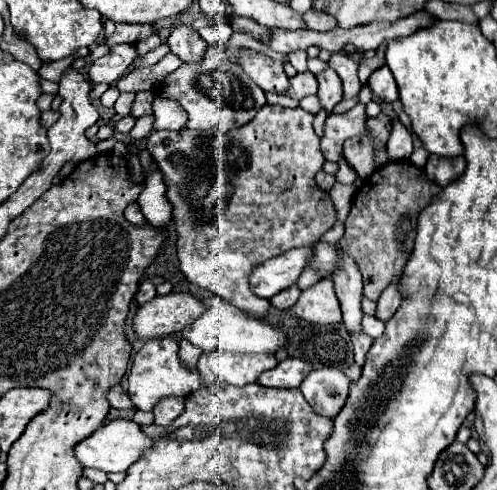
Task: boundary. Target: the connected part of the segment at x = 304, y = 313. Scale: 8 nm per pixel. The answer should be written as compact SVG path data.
M329 277L321 279L309 289L303 289L299 301L291 309L297 317L309 323L339 323L341 321L339 301L333 289L333 281Z

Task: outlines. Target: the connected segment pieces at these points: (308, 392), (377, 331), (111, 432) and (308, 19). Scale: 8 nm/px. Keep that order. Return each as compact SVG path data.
M333 367L311 371L301 383L301 391L317 415L333 419L345 405L351 379Z
M363 315L363 319L361 319L361 329L363 329L363 333L367 333L367 335L373 337L373 339L383 333L383 327L385 327L385 323L379 321L379 319L373 317L373 315Z
M115 419L111 423L105 423L89 439L81 441L75 447L75 455L85 467L97 467L97 469L111 473L111 471L127 471L151 447L153 447L153 439L147 437L137 423L125 421L125 419Z
M309 9L305 15L303 15L305 23L309 29L315 29L315 31L331 31L333 27L337 27L337 19L333 19L333 15L327 15L327 13L321 13L321 11L313 11Z

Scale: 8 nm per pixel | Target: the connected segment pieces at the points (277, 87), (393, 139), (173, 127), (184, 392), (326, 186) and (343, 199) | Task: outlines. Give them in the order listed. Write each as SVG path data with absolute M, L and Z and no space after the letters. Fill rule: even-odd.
M243 49L239 57L239 65L263 91L285 95L287 89L291 87L289 77L283 71L283 63L273 61L267 55L261 55L251 49Z
M383 103L381 105L383 113L387 113L392 120L392 130L389 141L387 141L387 149L389 149L389 161L409 161L411 153L413 153L412 134L409 130L396 118L391 107L391 103Z
M155 95L153 101L153 117L155 117L155 129L165 131L181 131L185 127L185 109L173 99L165 99L161 95Z
M175 337L165 339L149 339L133 359L133 365L129 369L129 397L133 399L135 407L141 411L153 411L153 407L165 399L165 397L187 397L203 387L201 375L197 369L189 369L179 359L179 343Z
M321 170L316 174L315 181L320 189L329 191L336 182L336 179L334 175L330 175Z
M335 183L335 187L329 191L331 195L331 201L335 205L335 211L337 211L337 219L343 223L347 219L347 213L349 213L349 207L351 207L351 199L355 195L355 187L353 185L341 185L341 183Z

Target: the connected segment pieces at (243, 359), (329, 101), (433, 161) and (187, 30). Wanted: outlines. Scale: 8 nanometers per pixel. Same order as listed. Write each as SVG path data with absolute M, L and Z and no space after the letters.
M227 351L209 353L209 367L219 379L229 385L243 387L257 381L257 377L277 365L275 355L233 355Z
M325 69L323 73L317 75L317 81L319 81L317 97L321 101L321 109L331 113L333 107L341 101L341 79L333 69Z
M431 155L427 165L425 165L425 173L429 175L431 181L435 181L439 187L447 187L449 183L453 183L455 179L459 179L459 175L463 175L467 167L467 161L463 157L455 157L455 159L445 159L445 157L437 157Z
M187 25L173 27L167 45L183 63L201 63L207 49L207 43L199 37L199 33Z

